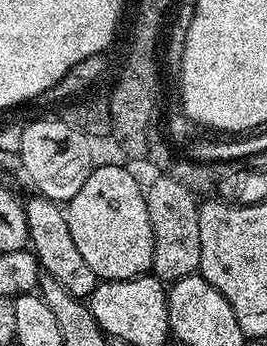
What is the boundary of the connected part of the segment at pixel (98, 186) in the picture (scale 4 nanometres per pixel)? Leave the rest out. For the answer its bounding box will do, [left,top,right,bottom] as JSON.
[65,164,153,281]

